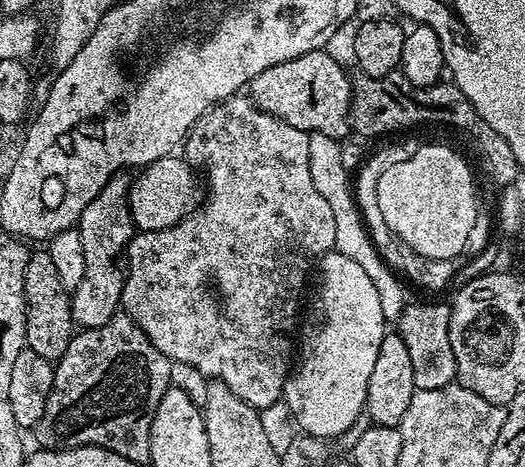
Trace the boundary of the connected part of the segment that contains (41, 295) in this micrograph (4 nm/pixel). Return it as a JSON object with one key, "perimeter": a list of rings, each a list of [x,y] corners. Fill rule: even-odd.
{"perimeter":[[[47,250],[30,251],[27,272],[23,274],[23,290],[27,302],[27,334],[25,343],[35,354],[51,362],[61,359],[67,346],[73,341],[75,325],[73,323],[73,302],[70,289],[63,286],[55,266],[51,263],[51,254]]]}

